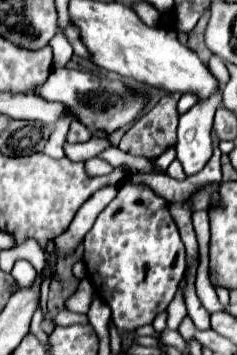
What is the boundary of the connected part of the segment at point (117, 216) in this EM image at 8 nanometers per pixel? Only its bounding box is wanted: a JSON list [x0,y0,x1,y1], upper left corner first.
[83,178,185,332]

